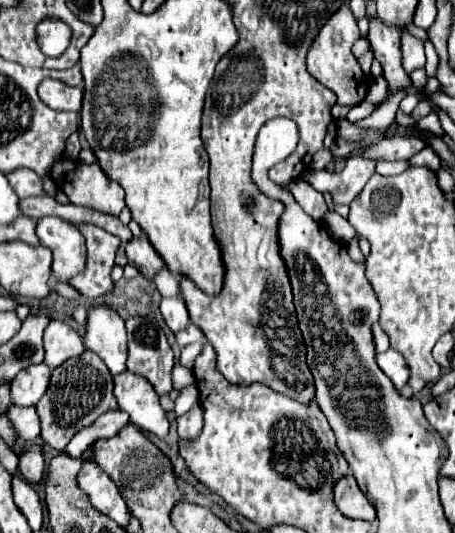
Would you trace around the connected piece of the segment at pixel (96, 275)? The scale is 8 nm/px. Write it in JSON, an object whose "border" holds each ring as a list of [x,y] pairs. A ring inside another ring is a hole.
{"border":[[[78,224],[78,230],[86,238],[88,260],[82,274],[68,280],[84,298],[100,298],[114,288],[110,272],[114,268],[114,256],[120,248],[120,238],[108,234],[94,224]]]}

